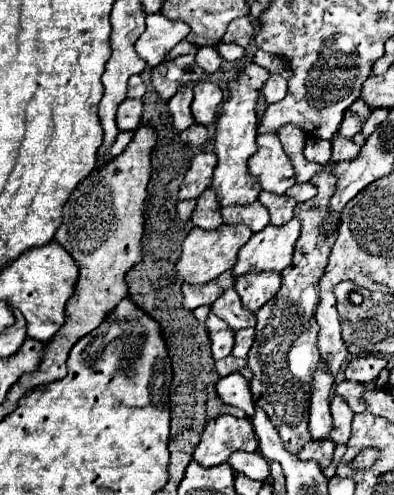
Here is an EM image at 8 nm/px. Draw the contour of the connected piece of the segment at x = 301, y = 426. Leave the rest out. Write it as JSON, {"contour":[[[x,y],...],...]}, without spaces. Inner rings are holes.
{"contour":[[[322,171],[310,181],[318,193],[310,201],[298,203],[294,213],[302,223],[300,239],[294,249],[292,265],[286,267],[282,275],[280,291],[256,313],[256,339],[248,353],[248,367],[254,373],[250,389],[254,401],[266,411],[272,425],[280,431],[284,447],[298,455],[306,443],[312,441],[308,431],[310,413],[310,389],[312,375],[318,367],[320,353],[316,349],[318,325],[314,321],[314,311],[318,305],[318,281],[326,269],[328,253],[336,241],[336,233],[324,233],[324,223],[334,215],[330,211],[330,199],[336,189],[336,177]]]}

